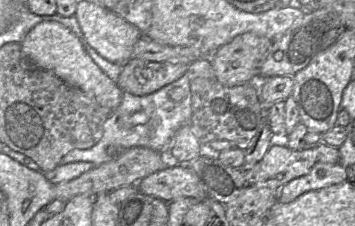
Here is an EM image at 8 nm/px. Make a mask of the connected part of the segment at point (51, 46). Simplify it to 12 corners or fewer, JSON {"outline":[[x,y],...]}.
{"outline":[[61,23],[20,44],[39,67],[114,111],[123,90]]}

